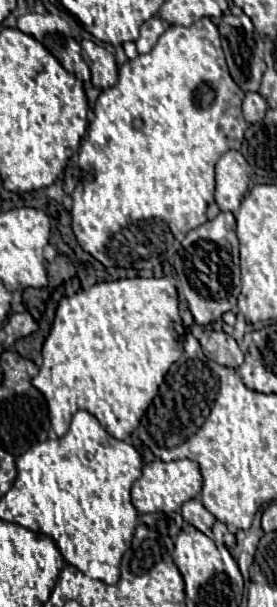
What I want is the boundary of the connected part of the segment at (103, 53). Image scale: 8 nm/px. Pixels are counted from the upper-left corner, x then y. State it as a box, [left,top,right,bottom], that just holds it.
[80,41,118,89]

